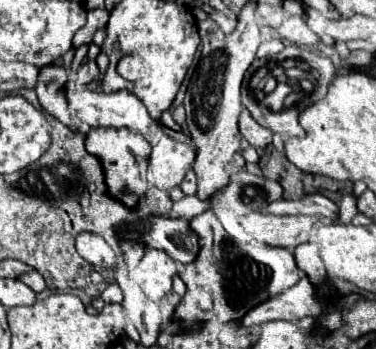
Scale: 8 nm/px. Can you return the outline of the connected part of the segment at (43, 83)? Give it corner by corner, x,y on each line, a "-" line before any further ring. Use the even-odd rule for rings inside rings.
46,65
40,67
40,75
38,75
38,101
42,105
42,109
50,115
54,115
60,123
74,127
72,119
70,119
70,111
68,111
68,103
66,103
66,93
62,91
62,87
68,83
68,71
62,65

